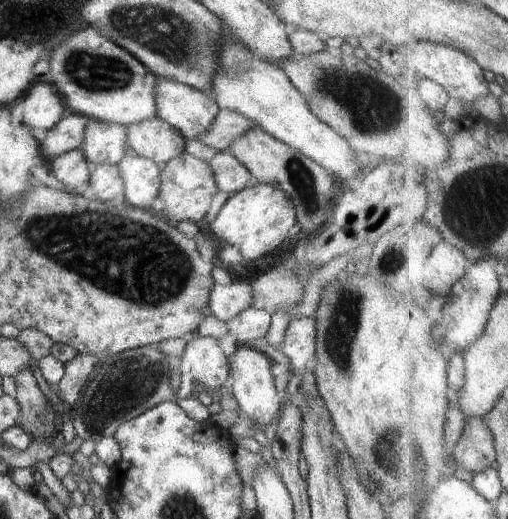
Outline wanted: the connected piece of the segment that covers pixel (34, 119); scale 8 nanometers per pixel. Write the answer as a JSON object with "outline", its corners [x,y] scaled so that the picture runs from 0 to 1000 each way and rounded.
{"outline":[[[71,162],[47,183],[45,239],[59,249],[100,250],[132,218],[102,162]]]}

